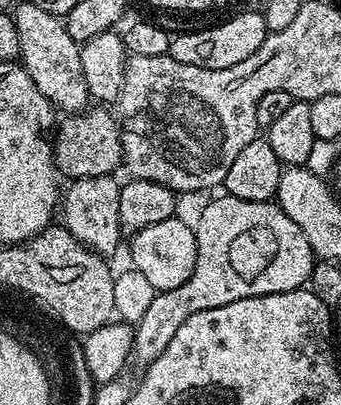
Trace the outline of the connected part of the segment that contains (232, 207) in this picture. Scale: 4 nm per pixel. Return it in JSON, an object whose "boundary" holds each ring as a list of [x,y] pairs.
{"boundary":[[[223,193],[222,198],[214,198],[202,210],[198,222],[194,226],[196,236],[196,264],[192,276],[180,288],[172,288],[158,292],[152,304],[133,327],[134,352],[133,361],[141,364],[149,364],[164,352],[168,340],[176,334],[176,328],[201,310],[208,308],[220,308],[224,304],[232,304],[236,300],[244,300],[252,296],[268,296],[280,292],[292,292],[301,290],[310,281],[310,275],[314,272],[316,256],[300,228],[282,211],[282,207],[273,201],[249,202],[234,198],[231,194]]]}

